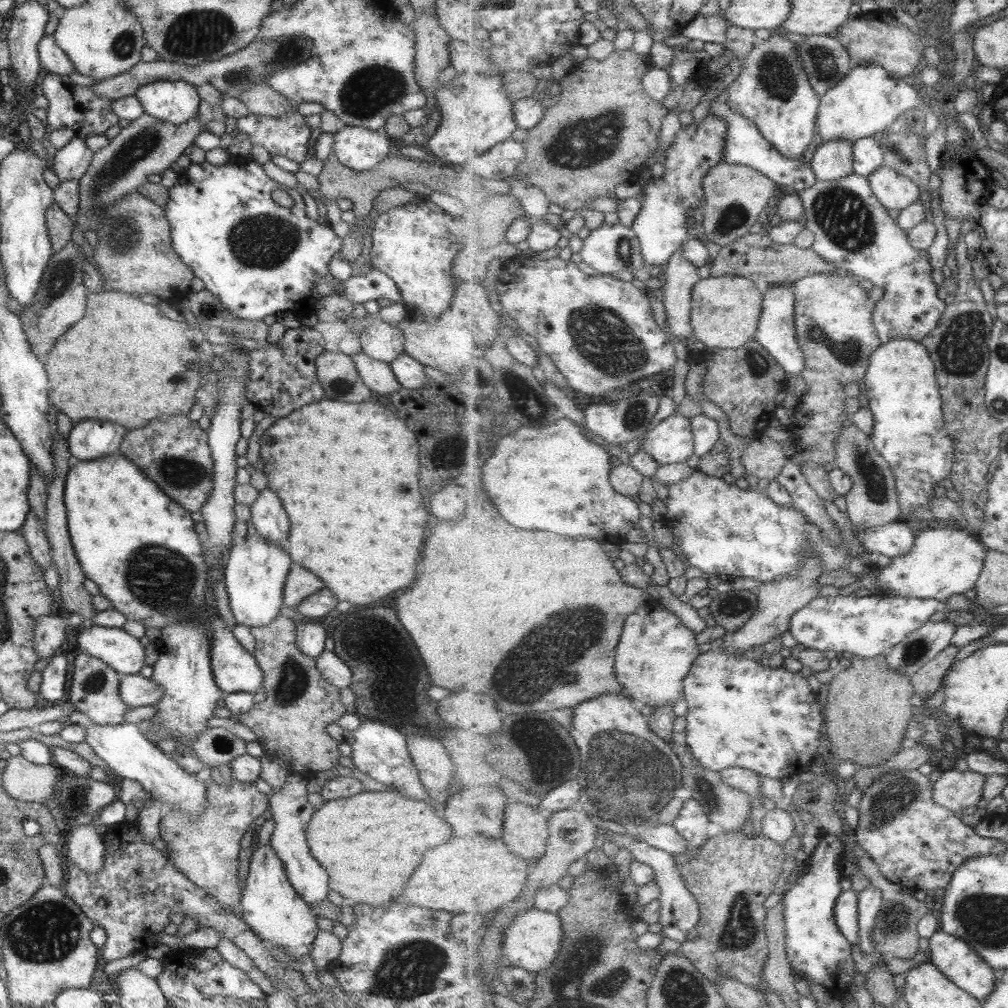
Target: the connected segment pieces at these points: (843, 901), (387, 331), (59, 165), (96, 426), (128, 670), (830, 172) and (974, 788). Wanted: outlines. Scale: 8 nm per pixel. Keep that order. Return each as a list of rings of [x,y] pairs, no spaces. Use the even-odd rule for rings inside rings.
[[[853,888],[841,894],[836,906],[836,920],[849,943],[860,942],[859,893]]]
[[[377,318],[363,327],[358,340],[362,353],[373,360],[389,363],[403,353],[401,331],[392,323]]]
[[[73,137],[63,148],[56,150],[53,157],[53,172],[59,182],[77,180],[88,168],[92,152],[83,139]]]
[[[77,422],[67,435],[69,454],[75,462],[108,458],[117,452],[126,432],[125,428],[111,422]]]
[[[83,625],[77,635],[75,646],[78,653],[98,658],[117,675],[138,674],[144,665],[143,646],[138,639],[121,628],[103,628],[97,625]]]
[[[854,141],[820,142],[812,158],[818,180],[837,180],[854,172]]]
[[[957,768],[945,771],[935,782],[934,800],[937,804],[945,805],[945,808],[962,810],[969,806],[977,806],[983,798],[983,786],[985,786],[987,775],[979,774],[968,769],[959,771]]]

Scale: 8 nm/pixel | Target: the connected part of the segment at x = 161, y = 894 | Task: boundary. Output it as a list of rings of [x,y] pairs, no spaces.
[[[123,822],[115,826],[109,825],[107,834],[102,838],[105,854],[101,871],[89,875],[67,859],[67,880],[61,884],[67,898],[70,898],[89,921],[105,931],[107,938],[101,946],[103,962],[109,963],[157,946],[159,932],[163,932],[170,922],[168,915],[179,913],[192,919],[200,927],[216,930],[219,935],[241,949],[253,966],[270,981],[286,984],[296,997],[310,992],[296,967],[292,969],[285,963],[275,962],[267,952],[267,944],[261,942],[239,916],[221,910],[221,906],[213,902],[211,895],[201,892],[201,888],[196,888],[181,872],[177,872],[161,849],[145,844],[135,828],[135,822],[127,826]]]

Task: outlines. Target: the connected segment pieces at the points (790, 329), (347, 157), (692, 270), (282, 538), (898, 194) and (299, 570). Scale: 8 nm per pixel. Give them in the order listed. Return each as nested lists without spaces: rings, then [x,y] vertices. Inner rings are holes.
[[[776,285],[769,289],[764,289],[764,292],[764,311],[753,340],[762,344],[786,370],[789,376],[791,374],[799,376],[805,370],[806,360],[796,335],[796,295],[793,287]]]
[[[342,125],[333,134],[332,151],[338,161],[355,172],[369,171],[379,164],[381,160],[389,154],[389,146],[394,142],[382,131],[367,130],[361,127],[351,127]]]
[[[683,249],[677,250],[666,266],[666,283],[663,286],[663,303],[667,314],[667,325],[672,333],[685,345],[687,338],[694,335],[691,324],[693,287],[700,281],[697,266],[684,255]]]
[[[267,488],[258,493],[250,506],[250,520],[256,534],[264,541],[285,548],[287,538],[287,514],[281,508],[281,502]]]
[[[885,165],[869,175],[868,179],[875,196],[887,209],[907,210],[917,204],[921,196],[919,185],[914,180]]]
[[[291,561],[284,582],[282,602],[289,608],[296,607],[304,598],[323,588],[323,583],[312,572]]]

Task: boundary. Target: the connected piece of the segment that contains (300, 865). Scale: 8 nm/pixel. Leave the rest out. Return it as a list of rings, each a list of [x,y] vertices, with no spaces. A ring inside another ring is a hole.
[[[288,772],[284,785],[278,791],[268,794],[268,810],[274,822],[268,845],[280,859],[287,876],[287,883],[293,891],[307,906],[315,906],[317,902],[327,898],[330,889],[325,869],[311,856],[306,843],[306,826],[315,812],[306,799],[306,784],[307,780],[304,777]]]

